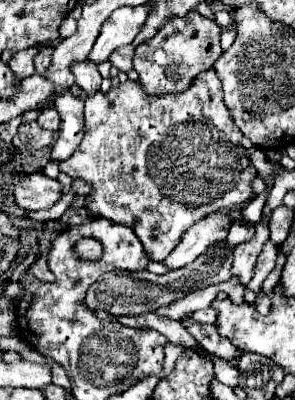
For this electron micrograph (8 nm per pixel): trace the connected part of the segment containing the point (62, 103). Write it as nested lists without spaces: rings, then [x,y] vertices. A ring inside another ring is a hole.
[[[63,93],[55,99],[55,109],[59,111],[61,125],[55,147],[51,151],[51,161],[61,163],[71,157],[83,137],[83,101],[77,101],[69,93]]]

